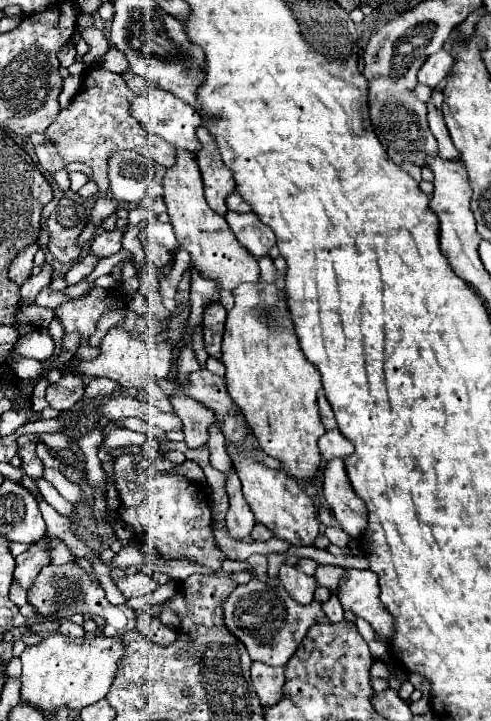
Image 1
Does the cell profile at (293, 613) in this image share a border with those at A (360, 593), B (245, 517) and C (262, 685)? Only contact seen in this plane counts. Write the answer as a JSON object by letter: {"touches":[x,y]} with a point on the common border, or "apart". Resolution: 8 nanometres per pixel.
{"A":"apart","B":"apart","C":{"touches":[268,664]}}

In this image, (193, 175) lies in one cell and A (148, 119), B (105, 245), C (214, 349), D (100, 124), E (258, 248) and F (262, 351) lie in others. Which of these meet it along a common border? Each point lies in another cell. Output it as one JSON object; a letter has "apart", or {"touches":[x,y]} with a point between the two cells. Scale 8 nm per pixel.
{"A":{"touches":[186,150]},"B":"apart","C":{"touches":[223,306]},"D":{"touches":[174,158]},"E":{"touches":[238,241]},"F":{"touches":[237,286]}}

